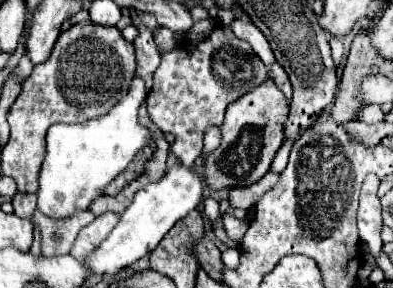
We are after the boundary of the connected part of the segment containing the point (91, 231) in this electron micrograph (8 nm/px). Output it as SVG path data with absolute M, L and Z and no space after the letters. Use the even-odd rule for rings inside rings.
M115 213L99 215L91 225L87 225L79 231L79 235L71 247L71 255L75 255L77 259L87 257L107 237L107 233L115 227L117 221L119 221L119 215L115 215Z

